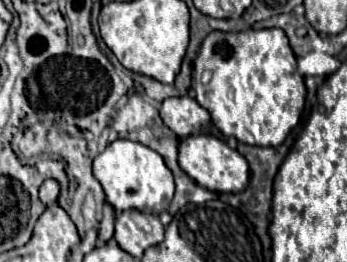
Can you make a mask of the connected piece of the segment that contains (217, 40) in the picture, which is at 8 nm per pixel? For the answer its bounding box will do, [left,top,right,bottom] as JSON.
[193,28,305,146]

